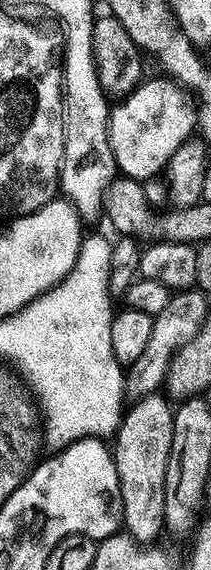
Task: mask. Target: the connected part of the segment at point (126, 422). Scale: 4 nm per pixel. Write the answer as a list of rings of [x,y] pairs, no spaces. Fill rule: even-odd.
[[[160,393],[137,398],[123,412],[114,436],[114,458],[124,514],[122,527],[136,540],[155,540],[152,538],[165,528],[166,465],[170,461],[173,410],[173,404]]]

